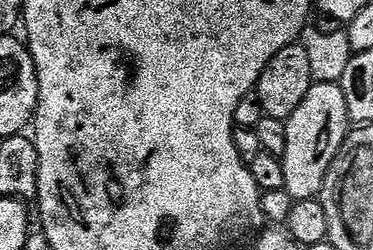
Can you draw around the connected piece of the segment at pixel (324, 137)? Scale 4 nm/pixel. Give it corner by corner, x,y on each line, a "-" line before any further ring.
313,82
302,105
298,105
298,109
294,109
286,121
286,153
282,157
285,171
283,190
288,193
289,200
314,199
319,196
326,181
326,173
349,130
346,97
340,84

